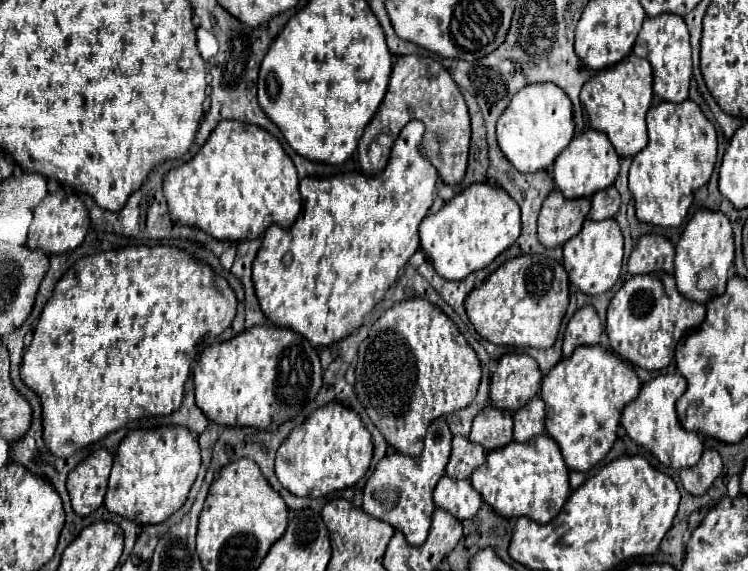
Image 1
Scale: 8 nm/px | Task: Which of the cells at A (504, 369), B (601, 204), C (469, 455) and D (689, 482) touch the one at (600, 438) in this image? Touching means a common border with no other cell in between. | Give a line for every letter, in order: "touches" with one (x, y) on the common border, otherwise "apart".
A: touches (540, 384)
B: apart
C: apart
D: apart

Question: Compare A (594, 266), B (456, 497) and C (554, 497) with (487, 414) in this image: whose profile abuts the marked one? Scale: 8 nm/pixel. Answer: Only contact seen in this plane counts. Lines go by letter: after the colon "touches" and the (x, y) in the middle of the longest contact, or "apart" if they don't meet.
A: apart
B: apart
C: touches (500, 447)

